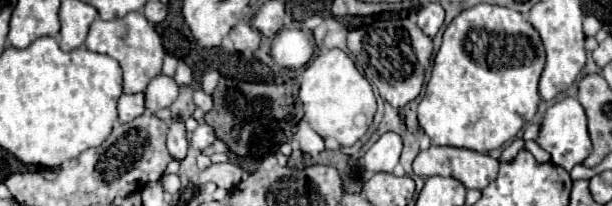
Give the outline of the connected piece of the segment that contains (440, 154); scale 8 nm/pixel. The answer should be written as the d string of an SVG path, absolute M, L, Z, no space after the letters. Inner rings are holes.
M431 146L419 152L413 160L413 172L421 178L429 176L451 176L465 188L483 190L497 178L499 162L489 154L481 154L465 148Z

